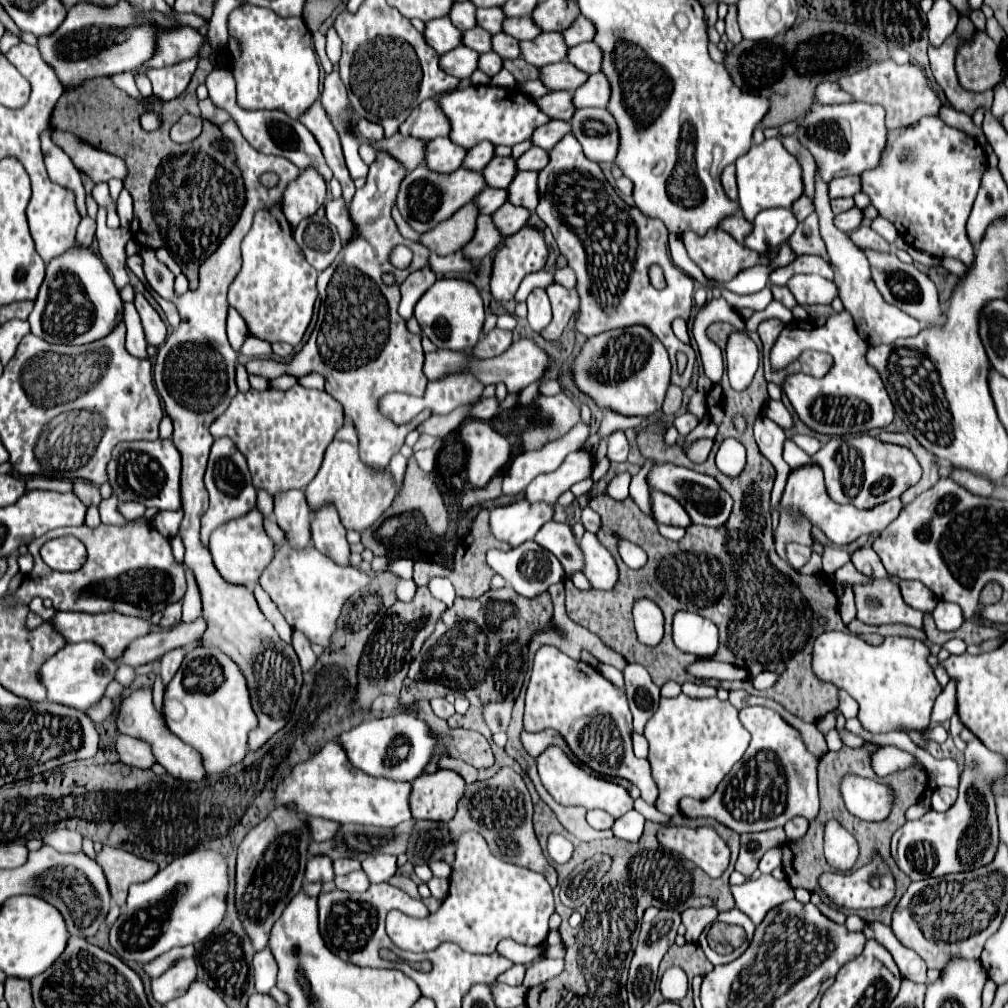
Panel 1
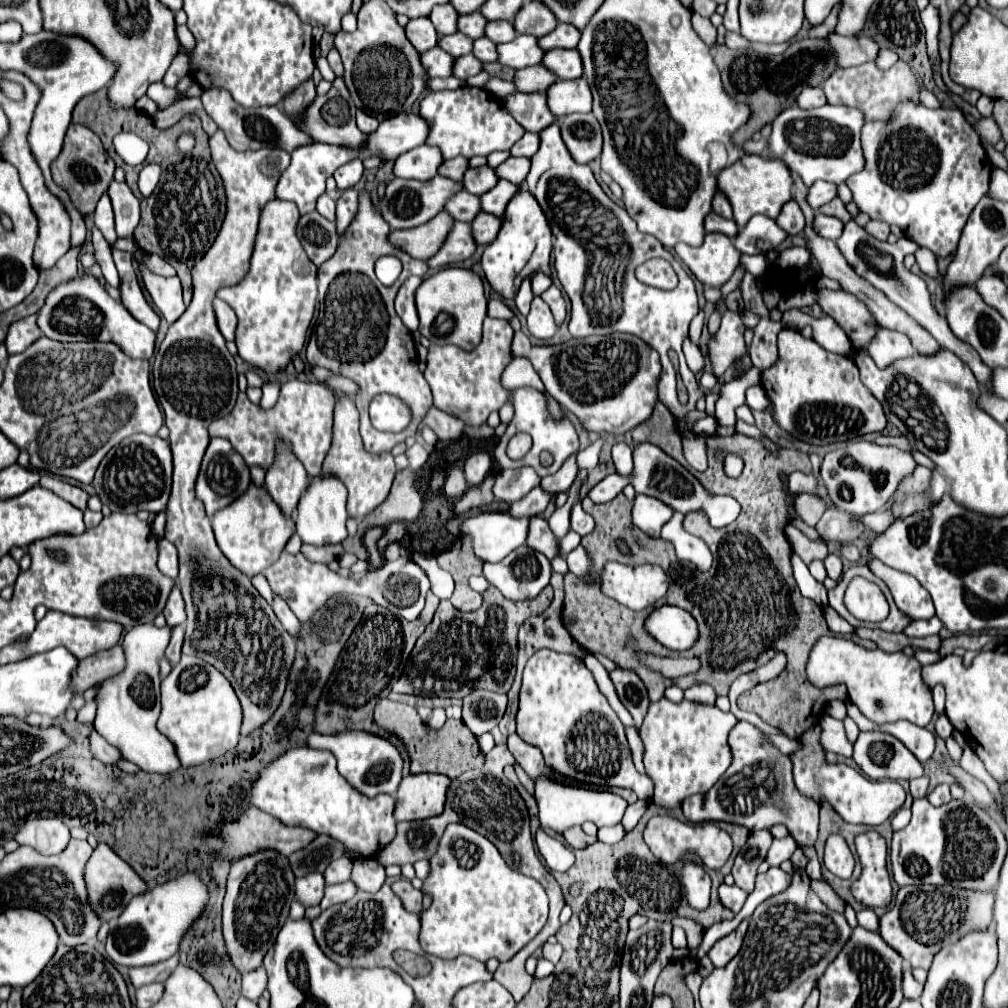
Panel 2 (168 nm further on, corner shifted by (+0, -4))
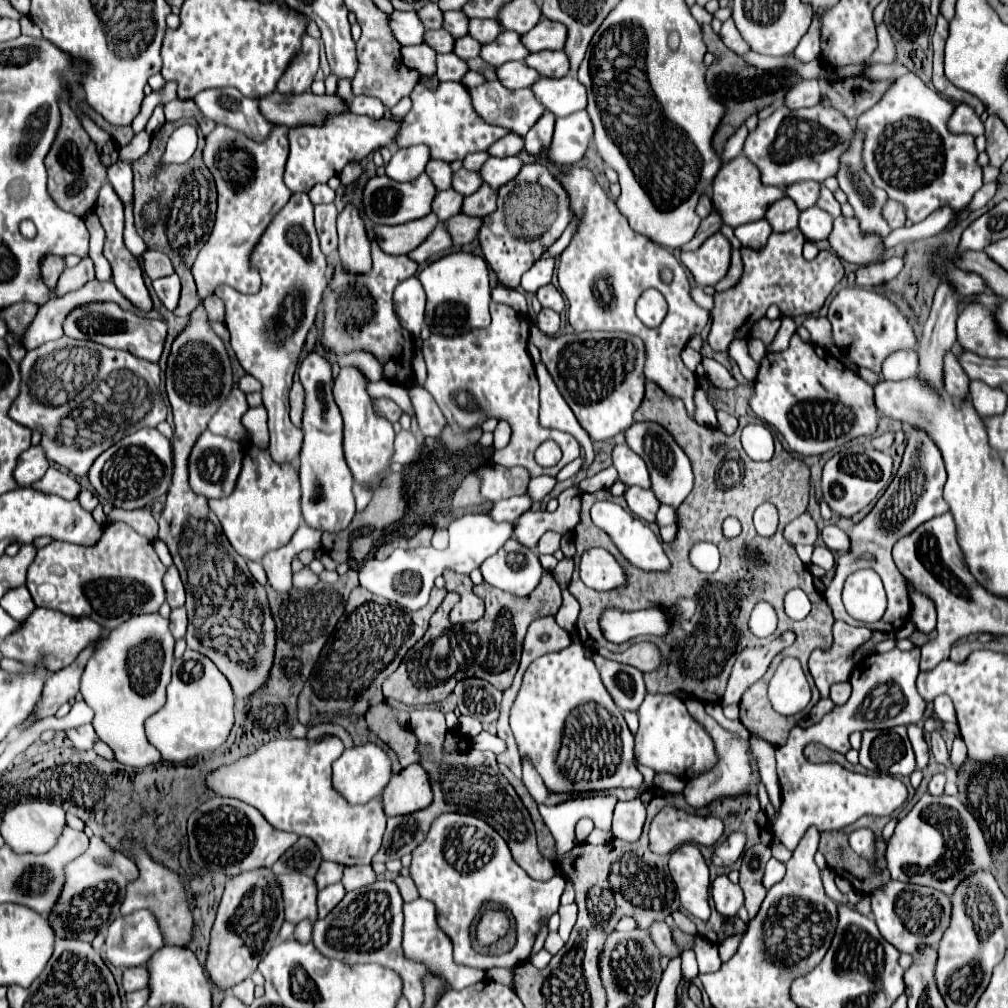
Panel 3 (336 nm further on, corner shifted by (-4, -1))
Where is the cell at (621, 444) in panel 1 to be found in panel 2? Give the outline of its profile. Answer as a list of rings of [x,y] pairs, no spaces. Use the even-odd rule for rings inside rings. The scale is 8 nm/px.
[[[617,443],[613,447],[613,463],[617,467],[617,473],[629,475],[633,469],[633,451],[627,443]]]

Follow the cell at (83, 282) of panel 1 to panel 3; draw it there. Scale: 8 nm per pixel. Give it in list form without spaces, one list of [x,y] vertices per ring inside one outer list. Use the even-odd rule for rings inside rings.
[[[113,302],[95,304],[95,306],[83,306],[79,310],[73,310],[73,314],[67,318],[65,336],[77,338],[77,340],[91,340],[97,344],[103,344],[107,348],[119,348],[135,354],[137,358],[159,362],[167,338],[167,326],[163,322],[147,322],[145,318],[139,318],[135,314],[127,314]]]

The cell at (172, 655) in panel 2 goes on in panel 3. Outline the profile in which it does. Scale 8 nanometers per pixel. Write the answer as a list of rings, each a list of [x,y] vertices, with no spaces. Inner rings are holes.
[[[185,606],[181,608],[173,608],[171,610],[171,632],[175,636],[175,640],[185,636],[185,628],[187,628],[187,614],[185,614]]]

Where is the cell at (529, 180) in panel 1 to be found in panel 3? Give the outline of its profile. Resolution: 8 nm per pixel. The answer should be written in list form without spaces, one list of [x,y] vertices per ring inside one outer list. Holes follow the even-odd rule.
[[[481,186],[477,192],[463,198],[461,212],[467,216],[483,218],[483,216],[491,214],[491,210],[495,210],[495,202],[497,202],[495,192],[489,186]]]

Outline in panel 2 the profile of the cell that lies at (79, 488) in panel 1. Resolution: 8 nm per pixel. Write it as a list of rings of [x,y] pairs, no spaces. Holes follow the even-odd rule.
[[[43,475],[39,483],[41,483],[41,487],[51,489],[55,495],[59,495],[59,497],[65,499],[65,501],[69,501],[69,503],[75,505],[77,509],[81,509],[81,511],[87,509],[87,499],[89,499],[89,495],[87,495],[81,487],[75,487],[75,485],[71,485],[71,483],[59,481],[59,479],[49,477],[49,475]]]

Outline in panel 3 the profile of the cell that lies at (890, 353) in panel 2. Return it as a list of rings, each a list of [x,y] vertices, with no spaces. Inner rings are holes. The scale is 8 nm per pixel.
[[[899,350],[883,362],[883,378],[885,380],[893,380],[893,382],[907,380],[907,378],[915,376],[915,370],[917,370],[915,350]]]

